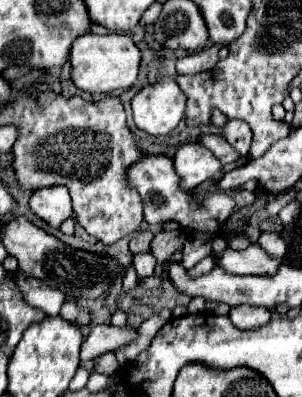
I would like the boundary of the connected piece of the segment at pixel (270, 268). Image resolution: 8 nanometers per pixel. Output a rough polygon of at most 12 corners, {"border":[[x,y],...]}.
{"border":[[258,244],[226,250],[216,262],[230,274],[274,276],[284,258]]}

